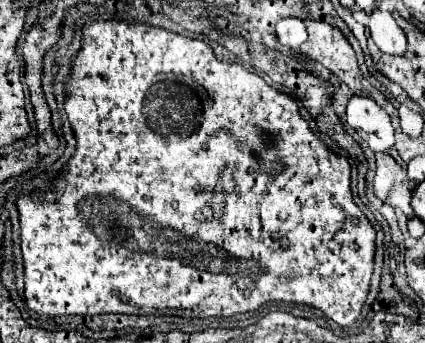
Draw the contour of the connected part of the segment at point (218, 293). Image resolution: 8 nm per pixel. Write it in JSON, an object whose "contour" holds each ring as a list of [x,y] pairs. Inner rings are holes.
{"contour":[[[90,21],[82,27],[82,47],[76,53],[76,57],[72,59],[70,65],[70,75],[64,81],[66,87],[66,101],[64,101],[64,109],[68,115],[68,123],[74,131],[74,139],[76,139],[76,151],[72,155],[72,159],[62,167],[62,171],[58,173],[56,181],[52,181],[52,187],[48,187],[44,193],[36,195],[20,195],[16,197],[16,209],[18,209],[18,217],[20,217],[20,247],[22,247],[22,259],[24,259],[24,299],[30,311],[42,313],[42,315],[79,315],[94,316],[108,313],[114,314],[134,314],[134,315],[171,315],[181,316],[184,318],[200,318],[206,319],[209,317],[232,317],[236,313],[246,313],[246,311],[256,311],[260,305],[268,303],[268,301],[284,301],[284,303],[304,304],[310,307],[320,309],[324,315],[328,315],[332,321],[336,321],[342,327],[350,327],[360,311],[362,305],[366,303],[368,291],[370,291],[370,277],[374,271],[374,253],[376,253],[376,229],[372,227],[372,223],[368,221],[368,217],[362,213],[362,209],[352,201],[352,193],[350,193],[350,163],[346,157],[336,155],[332,149],[328,149],[308,127],[308,123],[302,119],[300,111],[298,111],[298,103],[270,87],[262,77],[258,77],[256,73],[250,73],[248,69],[244,69],[240,63],[222,63],[216,59],[216,55],[212,53],[210,45],[204,43],[202,39],[190,39],[160,27],[150,27],[138,21]],[[218,201],[226,201],[222,213],[216,211],[218,209]]]}

